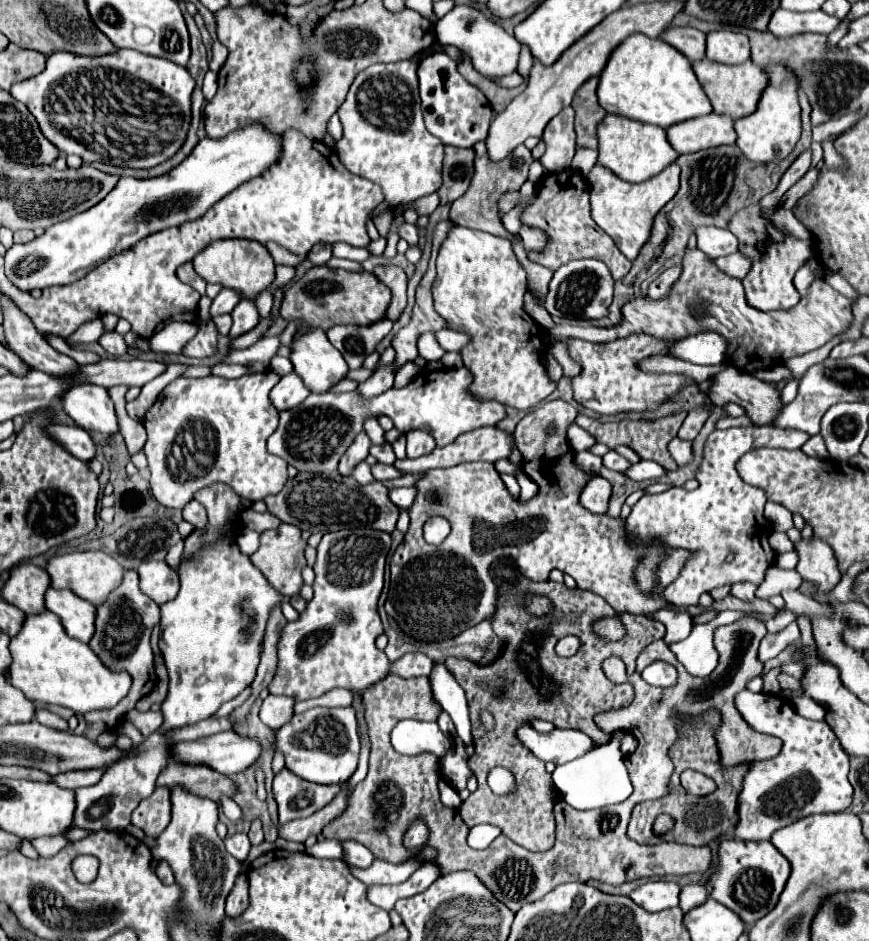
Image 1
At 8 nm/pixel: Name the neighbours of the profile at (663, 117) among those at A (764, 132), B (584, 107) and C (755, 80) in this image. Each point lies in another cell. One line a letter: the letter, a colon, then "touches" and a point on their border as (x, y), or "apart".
A: apart
B: touches (597, 97)
C: touches (702, 87)

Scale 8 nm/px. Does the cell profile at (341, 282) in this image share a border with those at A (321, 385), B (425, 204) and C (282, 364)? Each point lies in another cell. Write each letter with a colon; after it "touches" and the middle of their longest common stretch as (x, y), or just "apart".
A: touches (308, 331)
B: apart
C: apart

